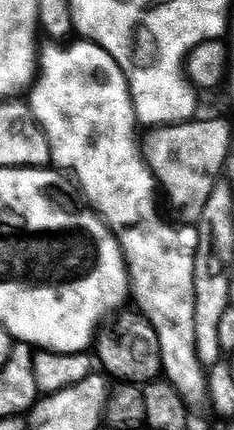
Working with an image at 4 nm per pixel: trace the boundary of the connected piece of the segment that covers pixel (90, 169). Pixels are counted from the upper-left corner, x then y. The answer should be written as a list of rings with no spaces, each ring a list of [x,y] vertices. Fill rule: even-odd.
[[[85,40],[71,41],[69,44],[46,44],[40,50],[40,69],[36,75],[36,81],[28,94],[28,105],[30,111],[34,114],[34,118],[38,121],[46,139],[50,145],[51,163],[63,175],[69,176],[76,183],[80,194],[87,198],[89,209],[93,210],[107,226],[110,227],[114,234],[114,239],[120,244],[122,255],[126,258],[126,270],[130,273],[130,292],[132,302],[135,302],[137,309],[142,317],[148,319],[152,324],[152,328],[156,332],[156,336],[160,340],[160,352],[162,353],[162,368],[164,371],[165,381],[171,382],[180,392],[180,396],[184,399],[187,406],[197,408],[197,406],[206,406],[208,402],[208,374],[202,365],[200,356],[196,352],[196,300],[194,299],[194,257],[198,254],[198,230],[195,227],[186,226],[183,230],[177,230],[174,226],[162,222],[162,214],[158,211],[158,194],[159,184],[154,178],[154,173],[150,171],[150,166],[146,163],[145,157],[141,150],[138,139],[138,130],[140,131],[140,123],[134,105],[132,104],[132,96],[130,95],[130,85],[124,76],[120,64],[116,64],[116,60],[112,60],[112,56],[104,48],[100,48],[95,42]]]

